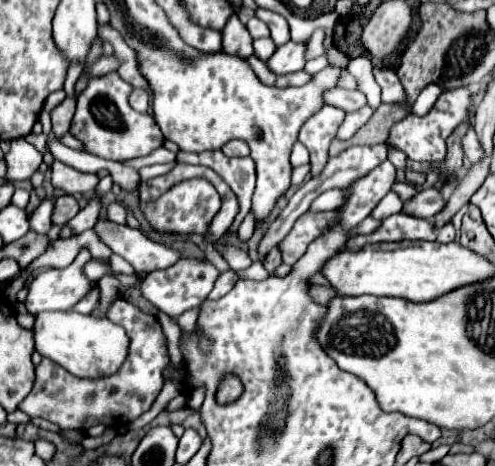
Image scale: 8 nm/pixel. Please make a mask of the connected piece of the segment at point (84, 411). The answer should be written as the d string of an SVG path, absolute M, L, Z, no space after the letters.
M117 298L113 300L113 304L109 306L107 314L105 314L111 322L119 324L125 328L131 344L129 344L129 352L125 358L125 364L121 366L121 370L115 376L107 376L107 378L95 378L95 380L83 380L83 378L71 378L71 374L67 374L67 370L59 370L53 362L43 360L37 368L37 380L33 386L33 392L19 404L19 410L23 410L29 416L39 416L45 418L49 422L59 424L65 430L81 430L85 432L87 428L95 426L95 424L105 424L105 426L127 426L129 422L133 422L135 418L139 418L143 412L147 412L151 408L151 404L155 402L157 394L161 390L157 390L157 386L163 386L163 368L167 366L167 352L165 352L165 336L161 330L161 324L157 322L155 316L151 314L143 314L135 304L127 302L125 298Z

